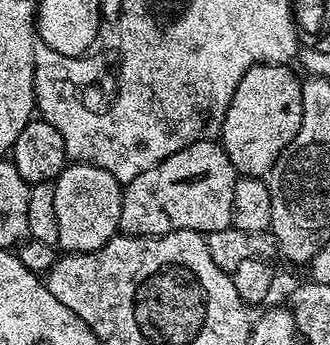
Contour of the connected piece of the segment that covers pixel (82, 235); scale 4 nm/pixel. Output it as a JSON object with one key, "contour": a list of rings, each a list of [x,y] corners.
{"contour":[[[69,162],[66,163],[65,169],[57,176],[57,179],[52,181],[52,185],[55,190],[55,214],[59,221],[59,238],[56,247],[62,253],[94,252],[118,235],[123,210],[122,181],[116,180],[111,174],[107,174],[107,170],[99,166]]]}

